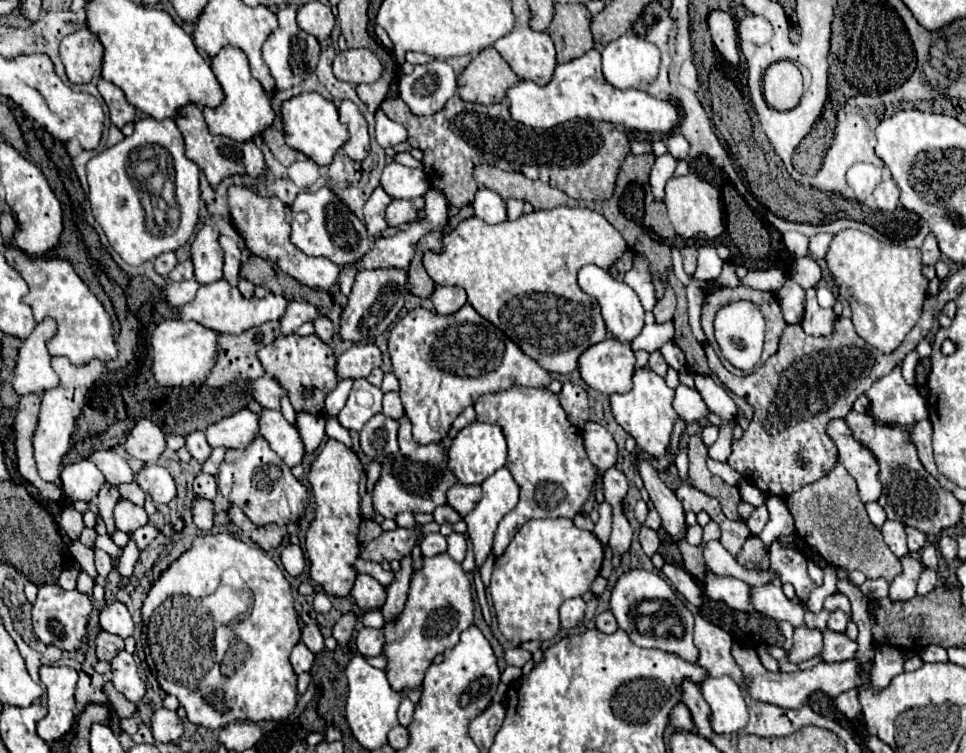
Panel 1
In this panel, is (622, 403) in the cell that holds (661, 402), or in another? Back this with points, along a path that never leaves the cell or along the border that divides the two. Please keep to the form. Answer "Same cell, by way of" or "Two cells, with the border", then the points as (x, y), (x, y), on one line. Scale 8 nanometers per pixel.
Same cell, by way of (640, 410)

